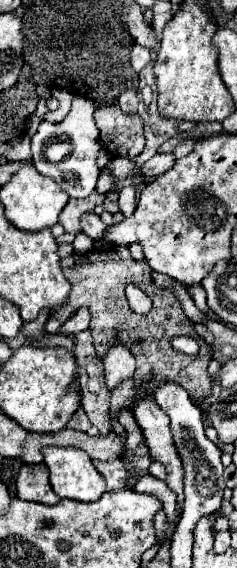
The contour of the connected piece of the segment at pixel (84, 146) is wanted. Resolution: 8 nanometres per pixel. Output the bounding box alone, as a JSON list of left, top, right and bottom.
[32,96,102,198]

